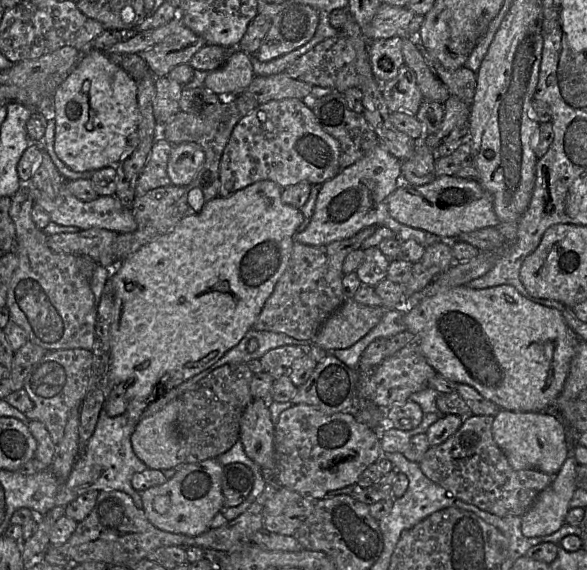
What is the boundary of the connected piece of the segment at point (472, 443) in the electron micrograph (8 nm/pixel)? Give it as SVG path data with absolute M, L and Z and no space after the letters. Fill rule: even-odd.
M469 413L451 437L428 449L419 466L427 478L466 503L500 517L522 516L555 475L535 469L514 470L494 441L493 420L493 416Z

